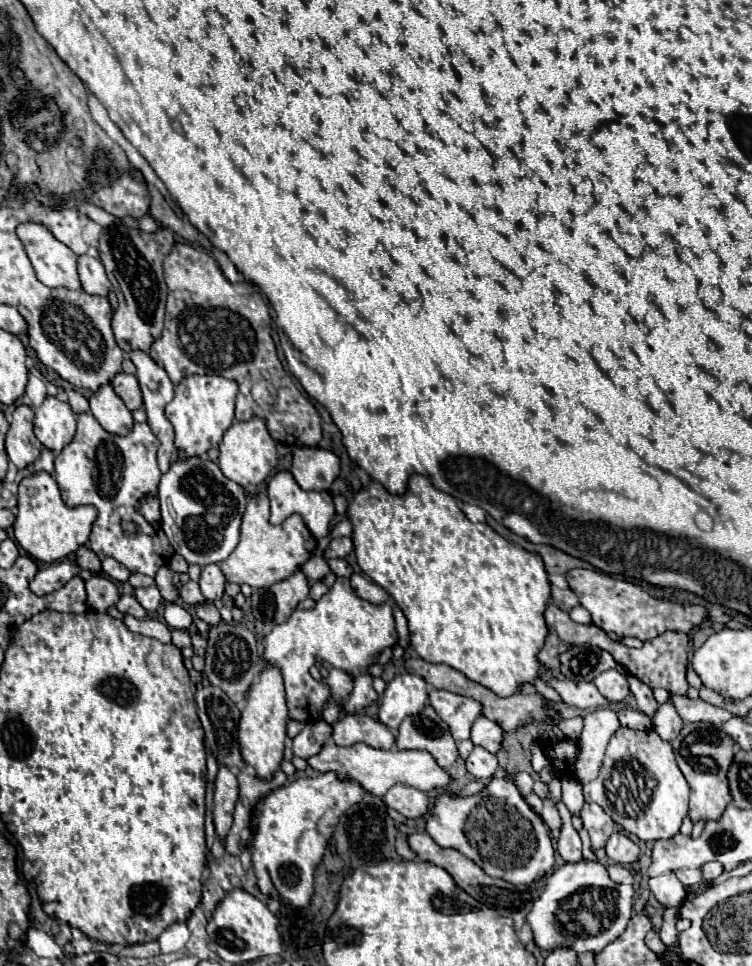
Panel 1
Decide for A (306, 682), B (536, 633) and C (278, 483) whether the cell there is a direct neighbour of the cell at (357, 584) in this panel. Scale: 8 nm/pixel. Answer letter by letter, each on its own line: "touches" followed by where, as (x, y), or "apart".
A: touches (365, 599)
B: touches (377, 584)
C: apart

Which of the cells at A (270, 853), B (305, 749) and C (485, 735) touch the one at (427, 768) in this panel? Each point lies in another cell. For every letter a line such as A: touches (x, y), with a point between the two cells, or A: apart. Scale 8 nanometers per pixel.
A: touches (345, 777)
B: touches (321, 751)
C: apart

